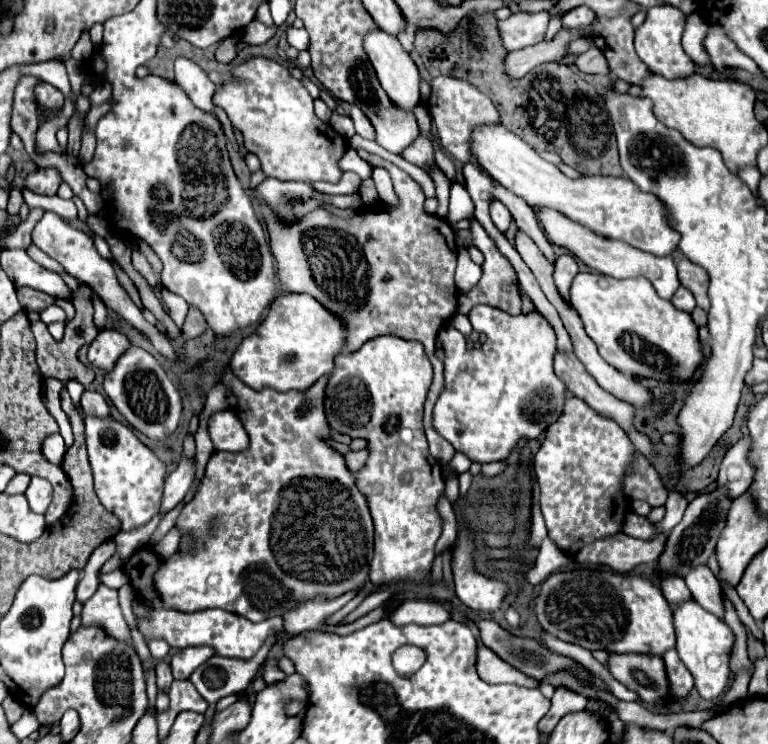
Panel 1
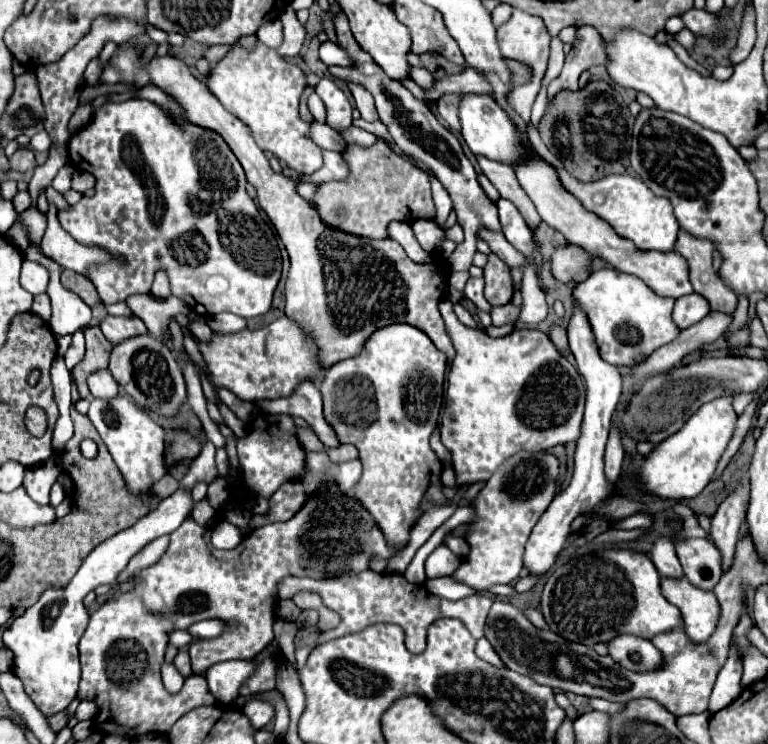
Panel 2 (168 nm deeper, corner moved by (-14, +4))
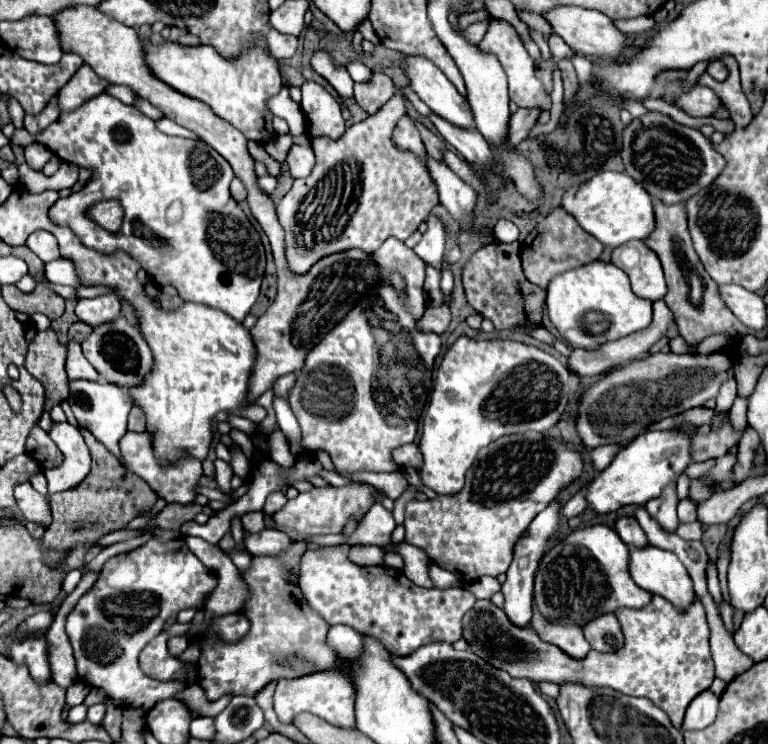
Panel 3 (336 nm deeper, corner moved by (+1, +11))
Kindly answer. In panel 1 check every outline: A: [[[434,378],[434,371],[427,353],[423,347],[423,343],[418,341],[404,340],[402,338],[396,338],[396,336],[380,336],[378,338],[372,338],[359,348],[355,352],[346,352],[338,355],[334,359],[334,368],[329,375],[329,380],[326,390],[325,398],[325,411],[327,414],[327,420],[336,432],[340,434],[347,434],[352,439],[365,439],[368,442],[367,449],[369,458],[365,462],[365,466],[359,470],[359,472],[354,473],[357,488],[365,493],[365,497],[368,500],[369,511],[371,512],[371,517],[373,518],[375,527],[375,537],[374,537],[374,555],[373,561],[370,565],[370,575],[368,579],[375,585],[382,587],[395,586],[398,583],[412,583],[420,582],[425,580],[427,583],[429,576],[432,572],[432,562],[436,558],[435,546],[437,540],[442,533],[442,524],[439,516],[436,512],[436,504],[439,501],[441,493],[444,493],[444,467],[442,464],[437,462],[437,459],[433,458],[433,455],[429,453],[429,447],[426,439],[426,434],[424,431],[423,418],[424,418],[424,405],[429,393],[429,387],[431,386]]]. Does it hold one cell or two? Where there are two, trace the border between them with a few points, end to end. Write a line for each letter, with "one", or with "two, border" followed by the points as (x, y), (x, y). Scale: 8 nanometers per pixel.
A: one

